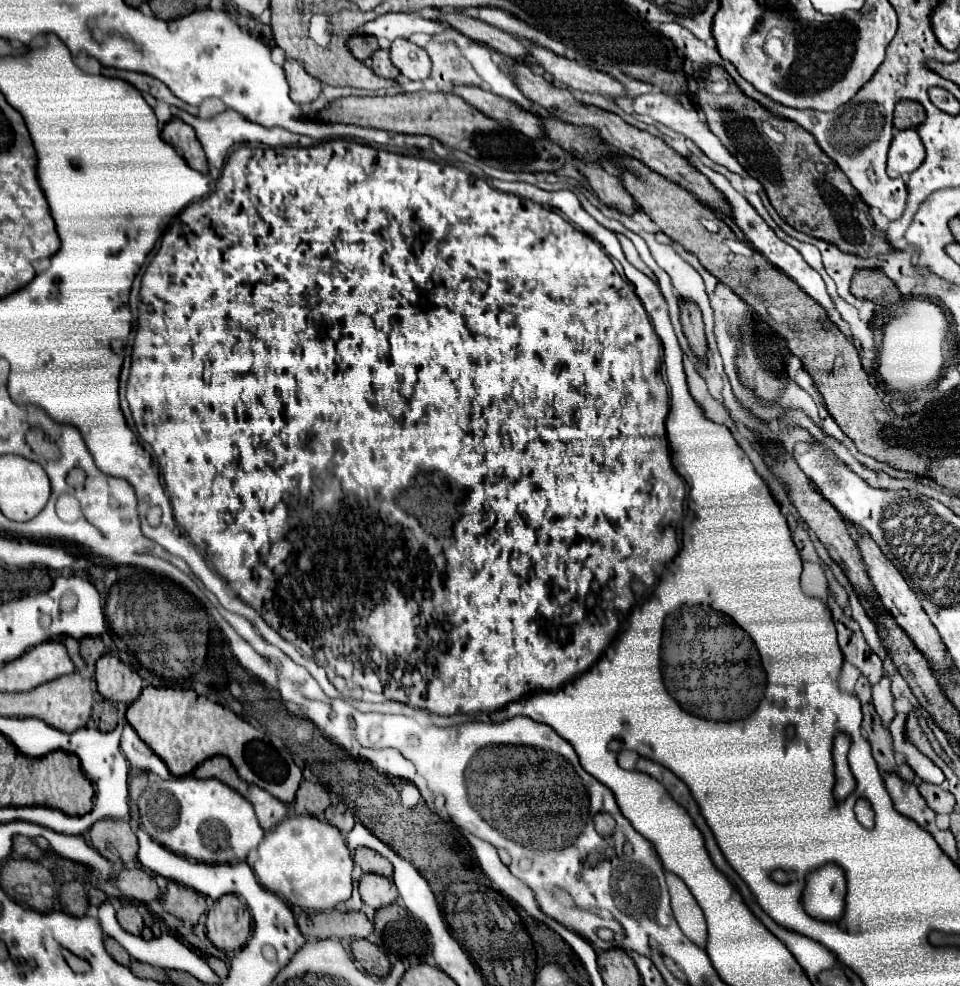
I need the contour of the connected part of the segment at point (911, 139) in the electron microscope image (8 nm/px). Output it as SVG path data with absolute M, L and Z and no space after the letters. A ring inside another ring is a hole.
M902 130L894 134L890 152L888 152L888 174L890 178L906 176L914 172L926 156L926 148L916 130Z

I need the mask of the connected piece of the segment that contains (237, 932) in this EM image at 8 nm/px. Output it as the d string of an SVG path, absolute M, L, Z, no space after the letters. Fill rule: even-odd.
M226 894L214 902L206 912L206 936L224 952L240 950L252 930L252 916L246 910L246 902L236 894Z

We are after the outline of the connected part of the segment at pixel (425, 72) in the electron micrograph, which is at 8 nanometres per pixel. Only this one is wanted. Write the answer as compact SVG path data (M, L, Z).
M404 38L392 42L390 60L410 80L424 80L430 76L430 56L426 50Z

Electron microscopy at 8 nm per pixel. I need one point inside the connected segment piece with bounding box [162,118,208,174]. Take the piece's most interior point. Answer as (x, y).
(177, 133)

